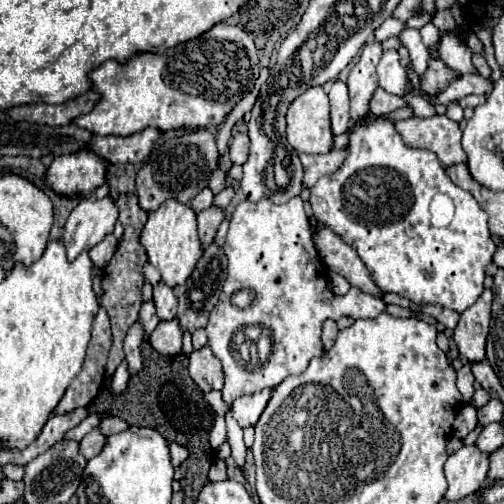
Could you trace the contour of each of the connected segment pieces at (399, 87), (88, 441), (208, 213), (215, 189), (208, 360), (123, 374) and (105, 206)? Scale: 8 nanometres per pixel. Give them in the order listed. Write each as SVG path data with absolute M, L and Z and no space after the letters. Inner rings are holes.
M386 52L378 64L378 86L384 88L390 94L404 94L404 84L406 84L406 74L404 66L400 62L398 52Z
M92 430L92 432L88 432L88 434L84 436L84 440L80 442L80 454L82 454L86 460L94 458L94 456L102 450L104 440L106 440L106 438L102 436L100 430Z
M214 206L198 214L198 238L200 238L200 244L204 248L208 244L212 244L222 220L224 220L224 212L220 208L214 208Z
M217 168L211 175L208 187L212 190L213 194L218 194L227 185L227 175L219 168Z
M208 346L194 350L190 354L190 376L196 382L196 386L202 392L208 390L222 390L224 386L224 376L222 376L222 364L220 360L212 354L212 350Z
M122 360L122 364L116 368L116 372L114 372L114 376L112 376L112 390L114 390L114 394L120 394L120 392L126 388L128 378L130 378L128 362Z
M104 196L102 200L82 200L66 220L62 234L68 258L74 260L82 250L90 250L104 240L104 236L112 234L116 220L118 206L114 204L114 198Z

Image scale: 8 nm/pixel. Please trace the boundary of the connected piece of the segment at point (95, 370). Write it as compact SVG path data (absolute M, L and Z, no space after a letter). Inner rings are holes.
M100 306L100 312L94 318L92 326L92 340L86 352L84 366L80 374L72 380L66 394L58 402L54 414L66 414L76 408L92 404L92 400L98 396L102 384L104 384L104 372L106 372L106 358L112 344L112 332L110 332L110 320L106 314L106 308Z

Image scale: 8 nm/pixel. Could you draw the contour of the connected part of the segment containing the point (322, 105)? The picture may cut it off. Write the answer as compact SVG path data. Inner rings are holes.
M322 86L300 94L286 112L286 136L296 152L326 154L332 148L328 96Z

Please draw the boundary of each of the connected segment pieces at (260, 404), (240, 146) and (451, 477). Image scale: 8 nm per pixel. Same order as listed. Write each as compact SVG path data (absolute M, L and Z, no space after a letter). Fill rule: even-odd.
M266 388L262 392L256 392L256 394L250 394L250 396L240 396L234 400L234 408L232 408L232 414L236 418L236 422L246 428L246 426L254 426L260 418L260 412L264 410L264 404L270 400L270 394L272 390Z
M236 134L230 144L230 160L234 164L244 164L248 160L248 150L250 150L248 134Z
M462 446L458 452L448 456L444 464L444 474L448 480L444 498L452 502L478 492L488 476L488 468L488 454L480 452L476 446Z

